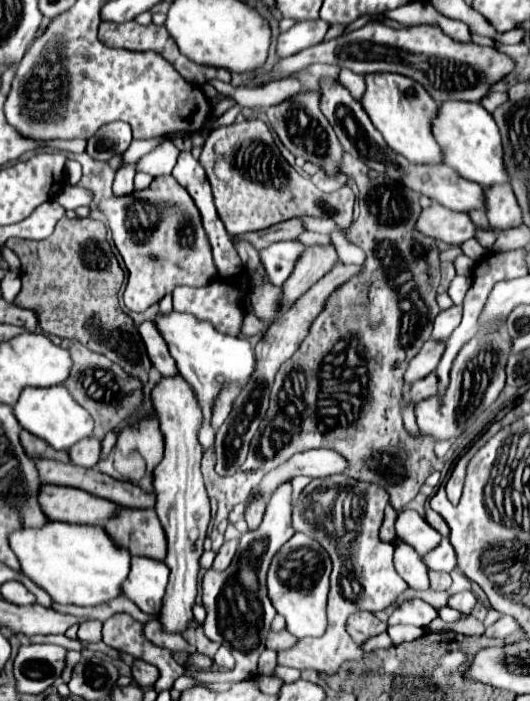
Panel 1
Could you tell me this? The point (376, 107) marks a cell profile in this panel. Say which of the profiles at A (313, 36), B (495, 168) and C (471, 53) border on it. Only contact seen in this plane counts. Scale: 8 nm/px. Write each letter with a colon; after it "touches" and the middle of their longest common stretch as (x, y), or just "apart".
A: apart
B: touches (434, 135)
C: touches (408, 77)

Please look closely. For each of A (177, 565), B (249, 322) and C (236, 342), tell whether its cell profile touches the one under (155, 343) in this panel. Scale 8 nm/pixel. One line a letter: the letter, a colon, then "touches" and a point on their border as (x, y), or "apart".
A: touches (170, 376)
B: apart
C: touches (167, 346)

